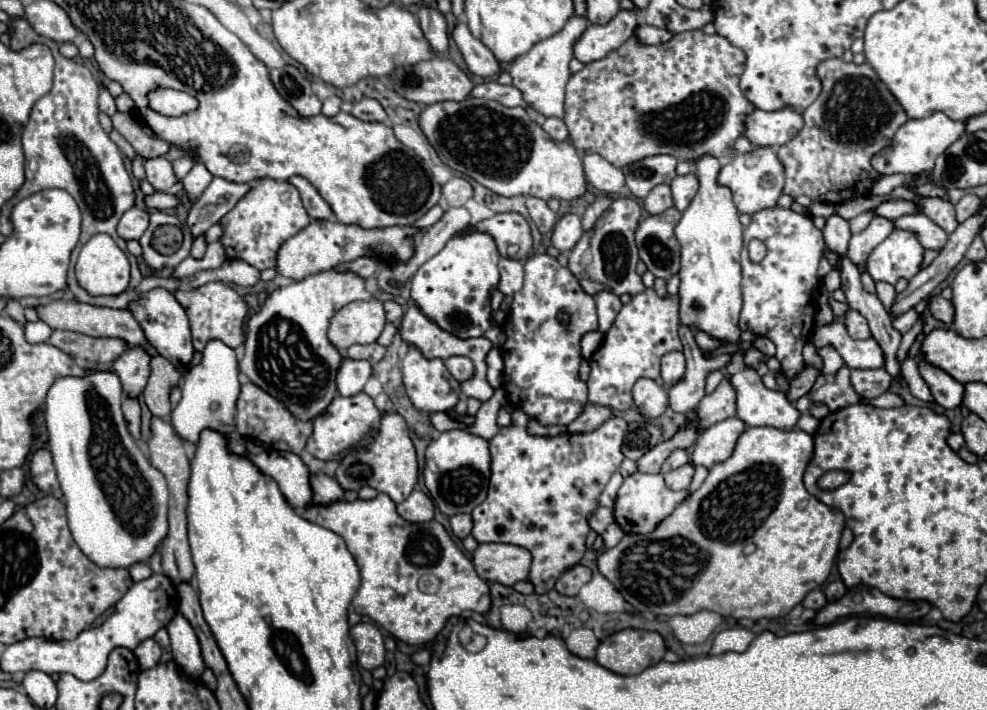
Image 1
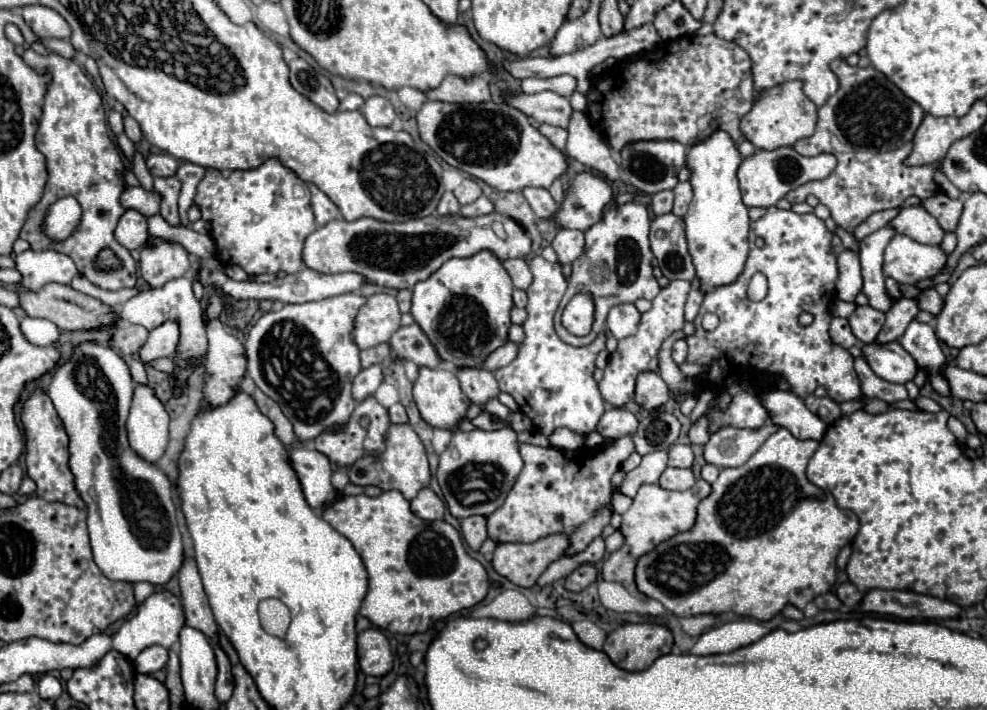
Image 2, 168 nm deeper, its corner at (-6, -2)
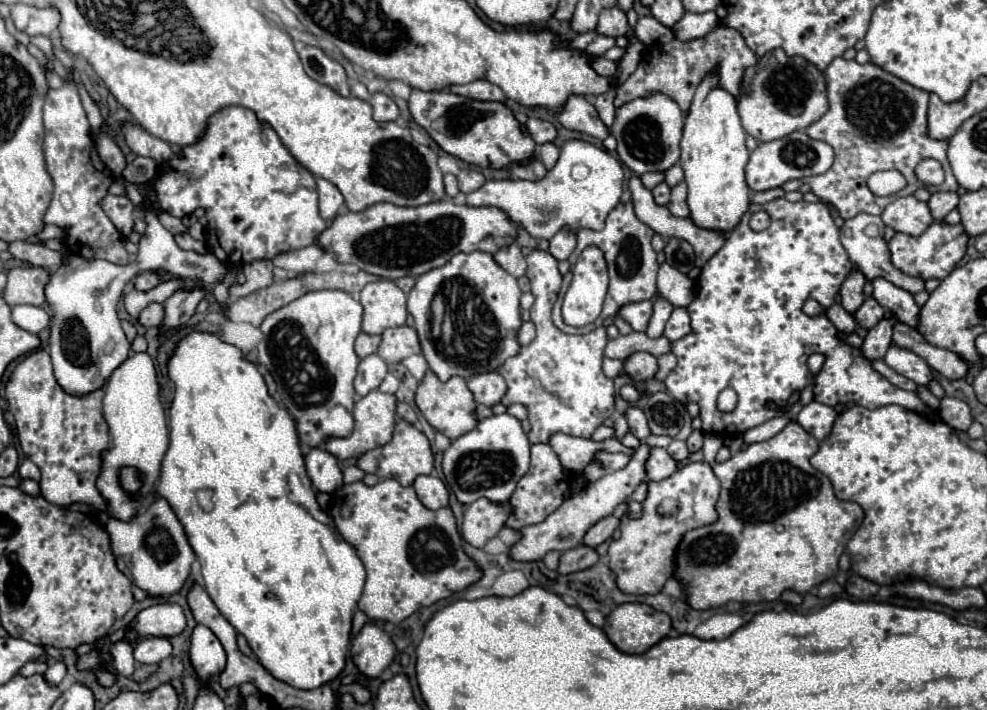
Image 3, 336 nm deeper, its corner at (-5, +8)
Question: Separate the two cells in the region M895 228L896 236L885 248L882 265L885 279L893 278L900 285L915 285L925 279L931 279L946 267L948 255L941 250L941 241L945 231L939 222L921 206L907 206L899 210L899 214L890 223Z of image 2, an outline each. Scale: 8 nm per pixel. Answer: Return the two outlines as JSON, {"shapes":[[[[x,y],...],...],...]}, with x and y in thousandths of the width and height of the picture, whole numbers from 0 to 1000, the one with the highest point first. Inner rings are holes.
{"shapes":[[[[919,290],[902,314],[908,330],[916,330],[932,344],[953,345],[957,325],[951,313],[933,290]]],[[[908,330],[897,349],[894,373],[897,393],[905,392],[912,401],[927,401],[937,393],[943,393],[953,385],[958,376],[960,359],[953,352],[952,345],[932,344],[921,332]]]]}

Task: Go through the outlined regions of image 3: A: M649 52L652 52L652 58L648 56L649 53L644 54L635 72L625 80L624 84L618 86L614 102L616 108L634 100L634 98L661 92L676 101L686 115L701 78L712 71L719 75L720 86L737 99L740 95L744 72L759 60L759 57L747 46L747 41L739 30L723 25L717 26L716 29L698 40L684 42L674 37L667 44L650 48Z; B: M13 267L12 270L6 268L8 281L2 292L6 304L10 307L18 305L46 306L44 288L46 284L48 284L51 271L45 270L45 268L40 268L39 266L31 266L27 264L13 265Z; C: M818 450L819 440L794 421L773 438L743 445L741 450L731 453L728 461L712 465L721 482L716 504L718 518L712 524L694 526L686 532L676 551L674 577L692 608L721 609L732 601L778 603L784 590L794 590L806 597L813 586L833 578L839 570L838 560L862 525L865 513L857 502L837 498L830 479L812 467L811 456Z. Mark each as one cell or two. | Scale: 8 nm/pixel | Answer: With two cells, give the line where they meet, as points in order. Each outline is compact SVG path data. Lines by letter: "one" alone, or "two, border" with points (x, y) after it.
A: one
B: one
C: one

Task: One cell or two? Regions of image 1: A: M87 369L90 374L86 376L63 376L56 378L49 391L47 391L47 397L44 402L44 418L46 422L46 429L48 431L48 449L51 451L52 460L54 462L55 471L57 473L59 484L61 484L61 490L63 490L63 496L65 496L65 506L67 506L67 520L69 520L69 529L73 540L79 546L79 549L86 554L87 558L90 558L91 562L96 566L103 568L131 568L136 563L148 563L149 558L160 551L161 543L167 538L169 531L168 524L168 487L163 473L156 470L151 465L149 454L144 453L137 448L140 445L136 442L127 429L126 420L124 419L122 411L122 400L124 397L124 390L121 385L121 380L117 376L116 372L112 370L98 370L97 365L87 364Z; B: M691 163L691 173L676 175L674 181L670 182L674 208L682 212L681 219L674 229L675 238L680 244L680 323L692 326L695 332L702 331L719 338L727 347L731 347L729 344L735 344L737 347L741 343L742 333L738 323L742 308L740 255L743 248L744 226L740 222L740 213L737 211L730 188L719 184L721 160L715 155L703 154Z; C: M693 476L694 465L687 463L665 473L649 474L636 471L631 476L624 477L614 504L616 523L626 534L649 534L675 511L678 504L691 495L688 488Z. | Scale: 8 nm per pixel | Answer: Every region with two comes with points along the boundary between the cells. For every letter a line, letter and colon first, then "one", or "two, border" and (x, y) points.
A: one
B: two, border (693, 170), (698, 187), (682, 213)
C: two, border (662, 473), (664, 483), (671, 489), (687, 489)

